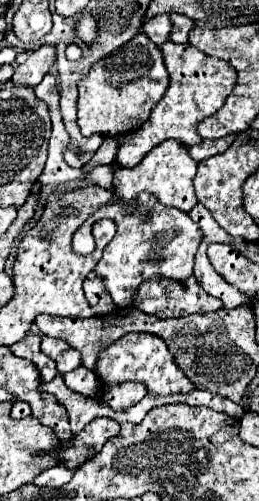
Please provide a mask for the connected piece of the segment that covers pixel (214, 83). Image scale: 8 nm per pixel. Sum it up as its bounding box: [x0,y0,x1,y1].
[116,42,236,168]

